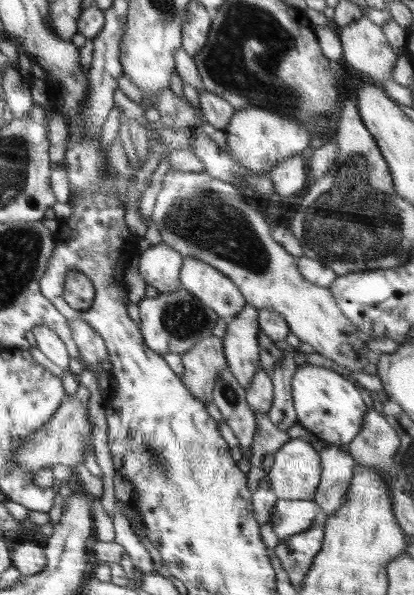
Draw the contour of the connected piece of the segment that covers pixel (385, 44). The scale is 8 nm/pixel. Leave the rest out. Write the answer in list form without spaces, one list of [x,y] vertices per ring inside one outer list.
[[[362,16],[337,29],[343,46],[343,65],[364,73],[375,82],[391,80],[397,58],[383,27]]]

